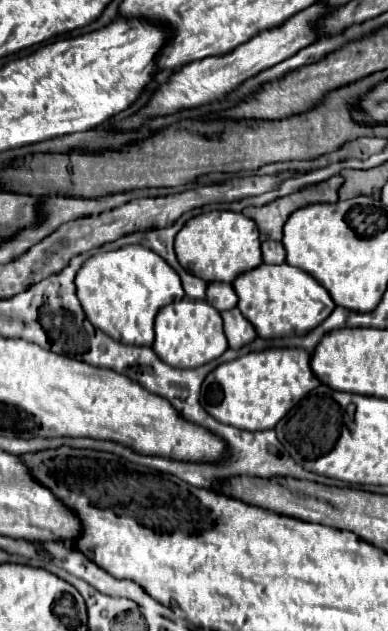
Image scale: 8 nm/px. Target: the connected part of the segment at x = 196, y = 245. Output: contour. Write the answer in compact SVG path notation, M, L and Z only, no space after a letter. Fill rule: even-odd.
M211 211L197 215L185 223L175 237L175 253L179 263L195 277L211 281L231 283L237 275L251 271L263 263L259 247L259 231L255 221L243 213L233 211Z

